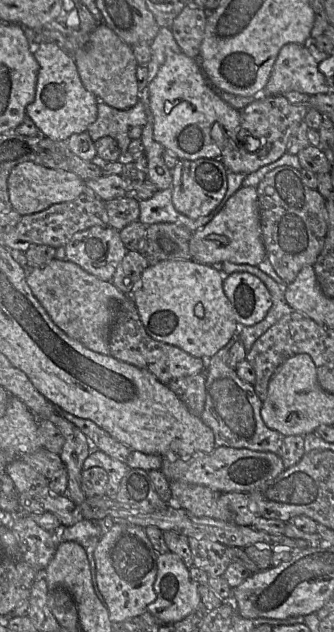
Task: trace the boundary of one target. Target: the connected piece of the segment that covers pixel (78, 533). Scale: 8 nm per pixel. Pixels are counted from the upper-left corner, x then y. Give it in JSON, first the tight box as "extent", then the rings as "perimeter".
{"extent":[60,519,105,601],"perimeter":[[[82,519],[72,526],[65,527],[63,535],[60,538],[60,542],[74,541],[79,543],[86,550],[90,563],[93,588],[101,601],[103,601],[103,597],[97,586],[94,551],[104,532],[105,530],[103,521]]]}

